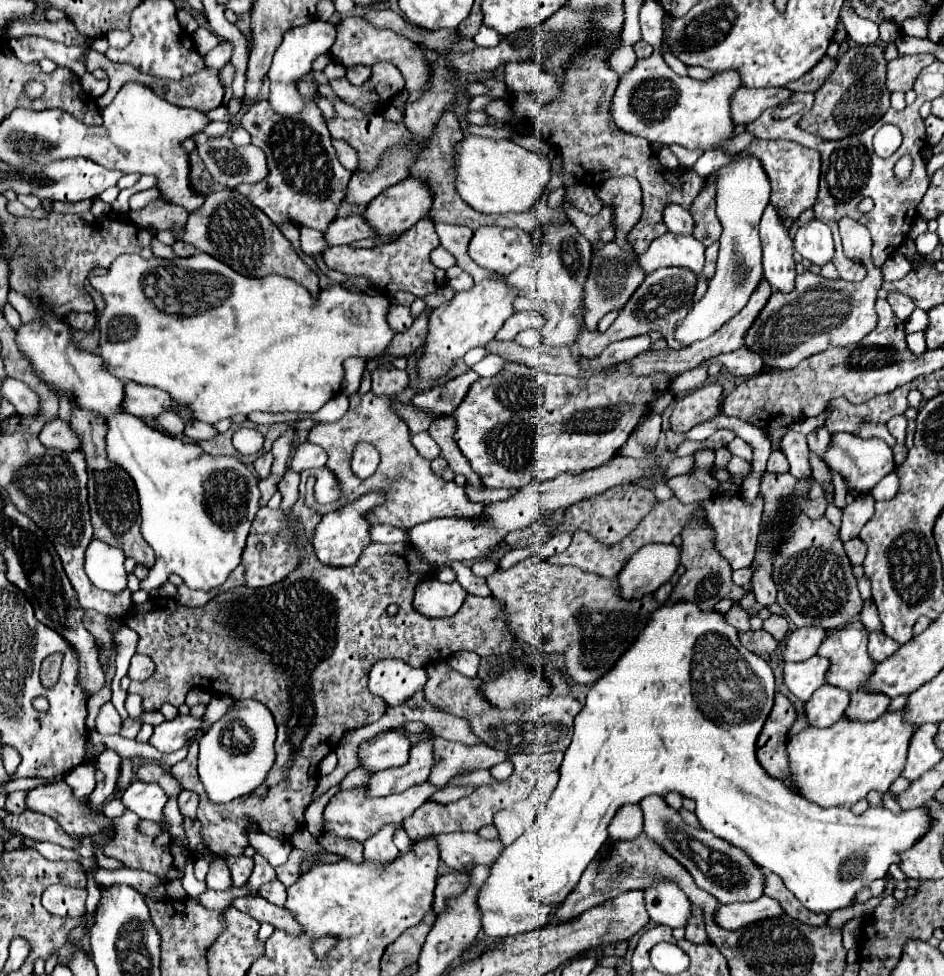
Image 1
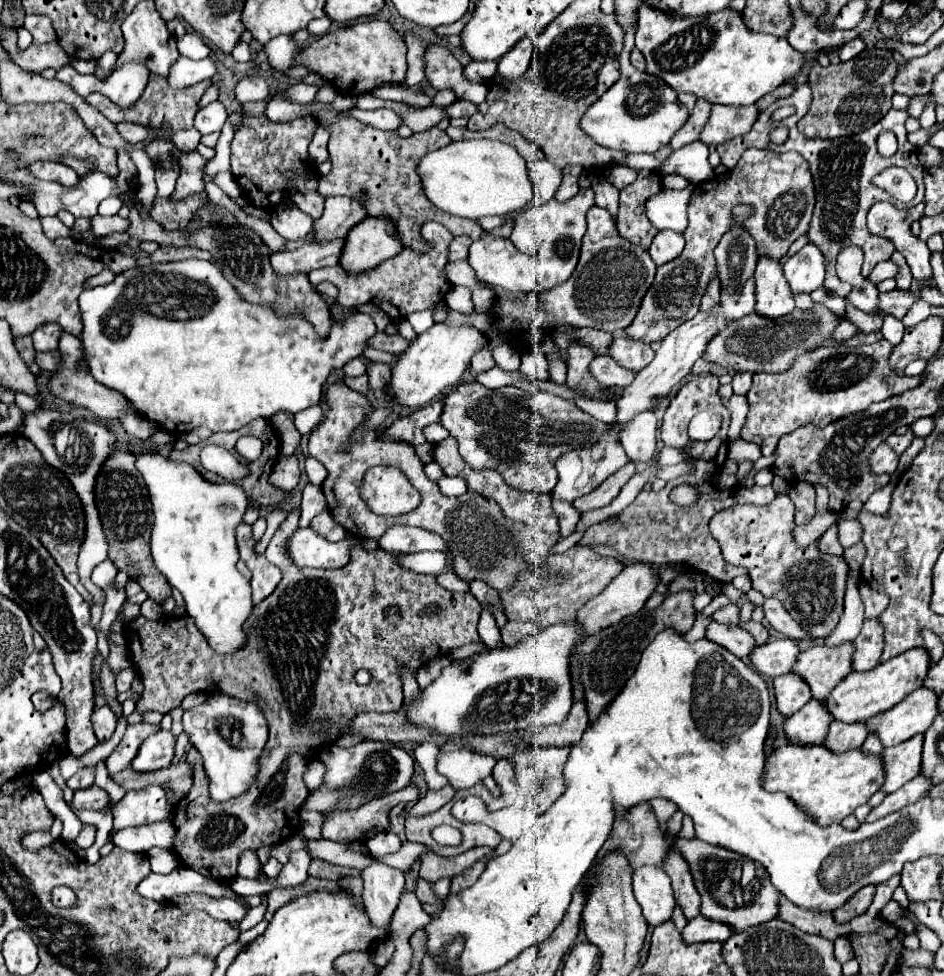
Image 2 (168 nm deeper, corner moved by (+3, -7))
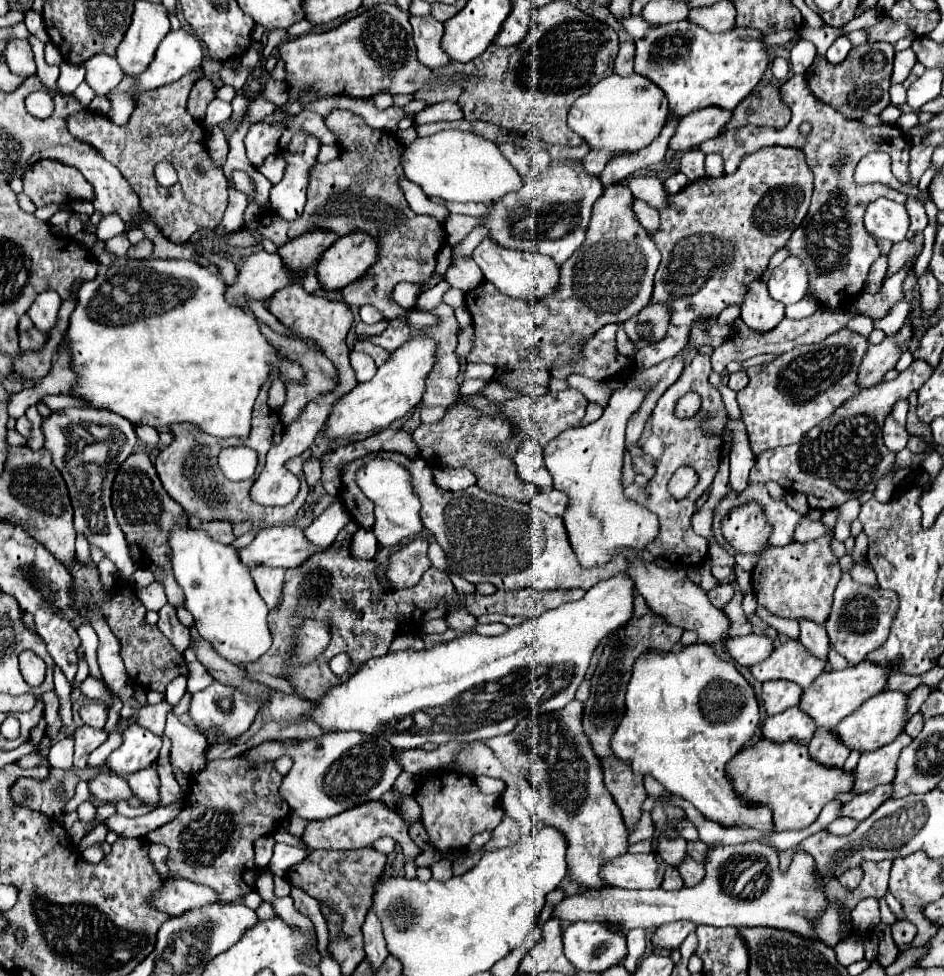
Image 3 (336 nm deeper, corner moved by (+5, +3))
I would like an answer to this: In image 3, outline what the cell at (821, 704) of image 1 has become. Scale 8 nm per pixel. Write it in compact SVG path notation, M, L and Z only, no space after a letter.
M797 706L787 708L783 714L777 716L769 716L763 724L763 736L773 740L773 742L801 742L801 744L809 744L809 740L815 734L815 722L811 722L811 718L807 718L807 714L803 714L803 710L799 710Z

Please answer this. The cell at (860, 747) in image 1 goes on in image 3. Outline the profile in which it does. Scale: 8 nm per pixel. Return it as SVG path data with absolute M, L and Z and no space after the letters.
M761 738L743 748L727 766L735 790L749 802L763 802L773 810L775 830L803 830L813 824L823 806L839 794L853 790L855 772L843 768L819 766L809 756L807 746L797 742L771 742Z

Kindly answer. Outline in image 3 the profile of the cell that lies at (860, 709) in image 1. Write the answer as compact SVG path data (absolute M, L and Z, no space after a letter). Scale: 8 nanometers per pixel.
M817 730L809 742L809 752L817 762L825 766L843 766L849 756L847 746L835 738L833 730Z

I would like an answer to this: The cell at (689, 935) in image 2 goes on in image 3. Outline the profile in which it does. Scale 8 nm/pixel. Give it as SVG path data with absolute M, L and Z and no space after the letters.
M673 922L667 926L659 926L653 934L653 946L657 948L679 948L681 942L695 932L697 926L693 922Z

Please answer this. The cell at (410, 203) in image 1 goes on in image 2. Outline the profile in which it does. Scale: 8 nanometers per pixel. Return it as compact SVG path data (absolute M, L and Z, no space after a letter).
M363 220L345 238L339 264L349 274L361 274L377 268L401 250L401 244L397 244L397 232L393 232L389 224L383 224L383 220Z

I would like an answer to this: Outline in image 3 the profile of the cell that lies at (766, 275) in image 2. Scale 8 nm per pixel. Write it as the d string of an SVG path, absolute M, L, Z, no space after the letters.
M761 278L751 282L751 290L741 304L741 320L757 332L769 332L783 320L783 316L785 306L767 294L767 282Z

